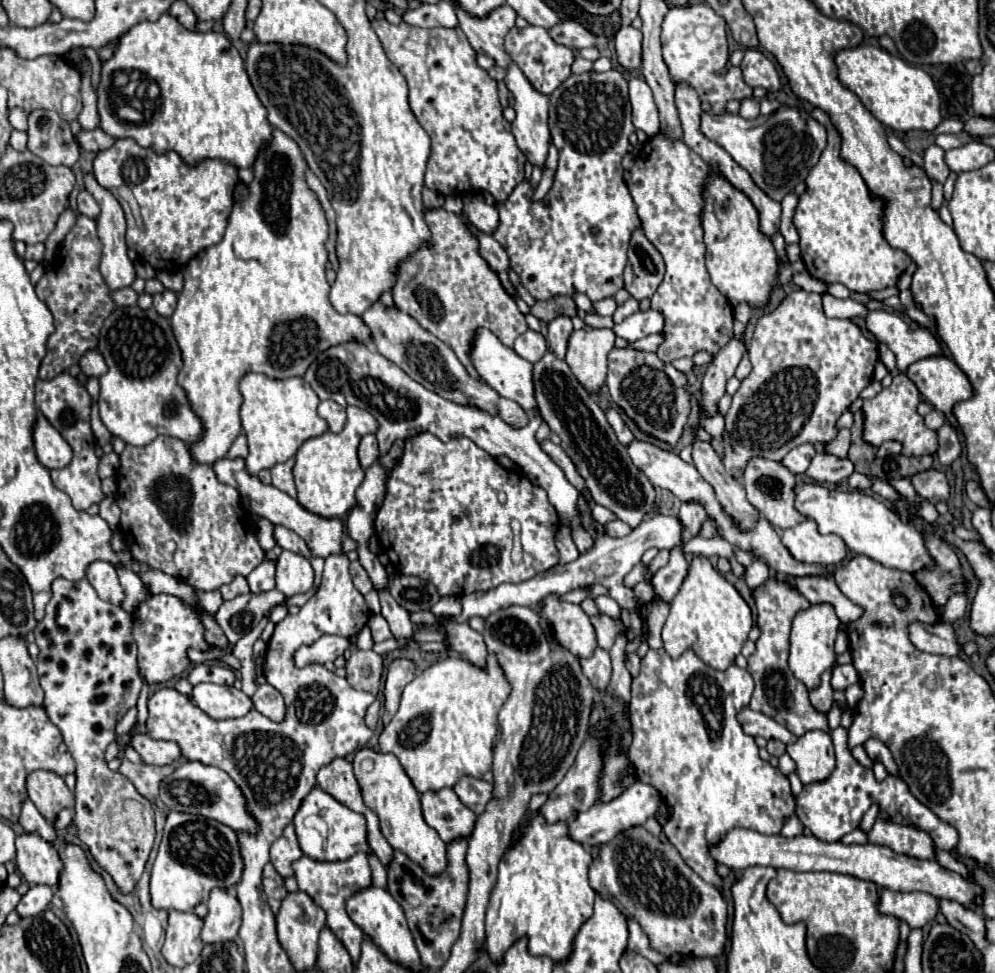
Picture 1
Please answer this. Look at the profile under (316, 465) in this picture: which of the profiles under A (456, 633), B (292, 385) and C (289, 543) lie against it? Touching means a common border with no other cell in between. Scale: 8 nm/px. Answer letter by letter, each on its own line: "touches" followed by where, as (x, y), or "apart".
A: apart
B: touches (307, 440)
C: apart

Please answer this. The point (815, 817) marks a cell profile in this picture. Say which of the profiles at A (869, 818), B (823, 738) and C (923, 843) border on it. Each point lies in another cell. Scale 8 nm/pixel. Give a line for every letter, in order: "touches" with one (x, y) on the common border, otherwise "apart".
A: touches (867, 810)
B: touches (834, 762)
C: touches (911, 825)

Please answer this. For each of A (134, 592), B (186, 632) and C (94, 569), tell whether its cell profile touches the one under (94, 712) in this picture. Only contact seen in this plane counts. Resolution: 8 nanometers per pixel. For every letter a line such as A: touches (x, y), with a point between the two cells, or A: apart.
A: touches (125, 611)
B: touches (136, 646)
C: touches (98, 594)

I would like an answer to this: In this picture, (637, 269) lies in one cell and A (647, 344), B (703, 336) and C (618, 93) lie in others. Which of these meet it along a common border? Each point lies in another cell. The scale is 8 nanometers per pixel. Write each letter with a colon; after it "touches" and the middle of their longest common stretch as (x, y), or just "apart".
A: apart
B: touches (660, 254)
C: touches (627, 257)

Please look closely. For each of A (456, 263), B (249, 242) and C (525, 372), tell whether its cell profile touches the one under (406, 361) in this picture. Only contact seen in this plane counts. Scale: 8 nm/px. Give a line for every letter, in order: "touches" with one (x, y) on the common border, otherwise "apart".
A: touches (439, 339)
B: touches (368, 328)
C: touches (504, 397)

